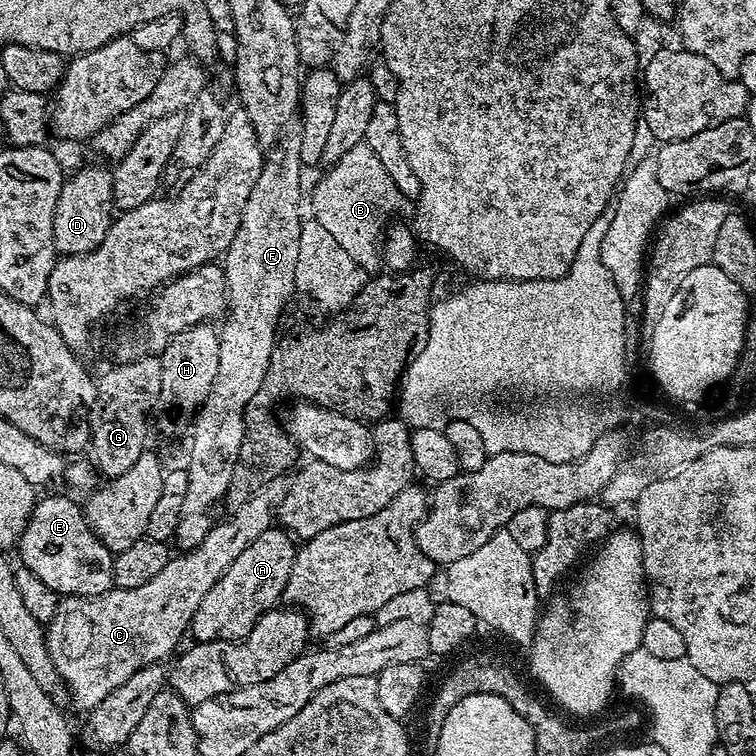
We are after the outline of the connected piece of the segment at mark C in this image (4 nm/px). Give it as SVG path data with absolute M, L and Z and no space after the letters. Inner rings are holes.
M284 476L266 482L258 494L246 498L242 506L231 509L228 515L232 516L226 517L221 524L220 521L213 523L198 546L169 558L158 578L146 582L146 586L114 586L100 596L65 596L61 599L54 618L46 624L48 649L58 674L64 679L67 695L72 695L72 704L81 714L91 712L106 694L118 690L130 674L138 674L138 670L146 666L167 661L181 647L180 639L189 635L194 614L202 598L210 594L210 586L230 570L234 558L238 558L254 538L273 527L282 498L288 493L288 485Z

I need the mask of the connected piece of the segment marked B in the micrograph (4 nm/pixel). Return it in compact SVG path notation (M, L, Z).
M363 142L354 146L354 150L342 154L338 162L327 165L326 171L328 173L317 182L316 189L312 192L311 215L318 222L322 222L322 227L338 241L338 246L342 246L342 250L350 254L352 263L357 269L365 268L368 271L366 273L375 273L382 264L382 245L390 224L388 219L399 210L400 204L405 203L404 195L400 193L398 186L394 186L390 174L386 174L382 162L378 162L378 157L374 155L374 150L370 150L370 146L366 146Z

